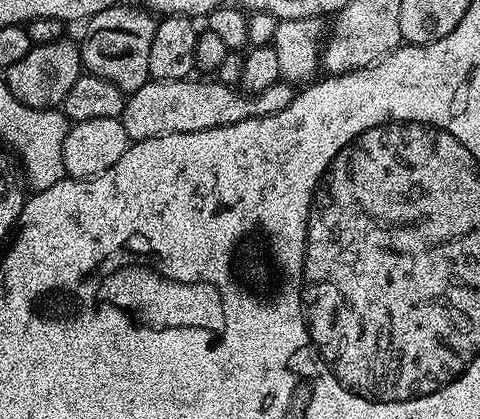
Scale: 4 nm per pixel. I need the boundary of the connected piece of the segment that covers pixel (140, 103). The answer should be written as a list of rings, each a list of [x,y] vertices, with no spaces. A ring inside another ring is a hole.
[[[181,78],[175,82],[149,81],[135,94],[127,97],[121,122],[124,132],[131,143],[152,140],[165,134],[183,134],[184,132],[204,132],[217,126],[231,126],[249,118],[263,118],[269,114],[288,108],[295,91],[291,83],[280,80],[264,92],[247,96],[241,89],[226,86],[223,82],[194,82]]]

